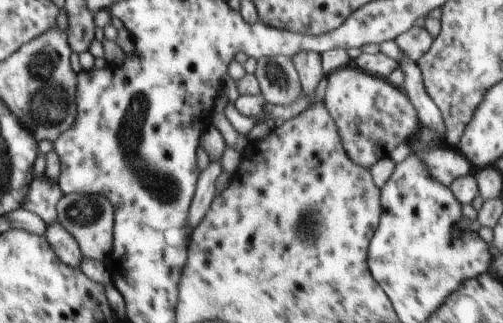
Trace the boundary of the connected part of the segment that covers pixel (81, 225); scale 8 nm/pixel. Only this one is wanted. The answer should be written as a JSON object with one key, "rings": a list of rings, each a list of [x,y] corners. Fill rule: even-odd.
{"rings":[[[68,193],[57,204],[57,221],[77,240],[84,257],[105,262],[113,250],[115,206],[101,194]]]}

